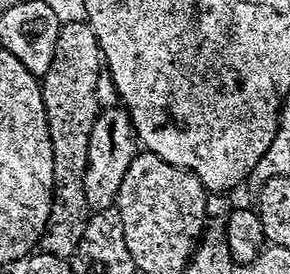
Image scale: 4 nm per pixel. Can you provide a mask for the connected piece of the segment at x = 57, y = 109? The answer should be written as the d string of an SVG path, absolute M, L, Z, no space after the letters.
M87 20L61 24L58 31L58 43L54 43L54 59L50 59L50 71L40 81L42 103L48 120L50 131L50 147L54 155L54 180L52 181L52 202L50 215L38 242L39 252L71 258L74 247L78 247L78 239L82 239L82 231L86 231L88 214L84 180L86 179L86 163L90 155L90 131L94 131L96 117L100 114L97 98L98 75L102 68L100 44Z

